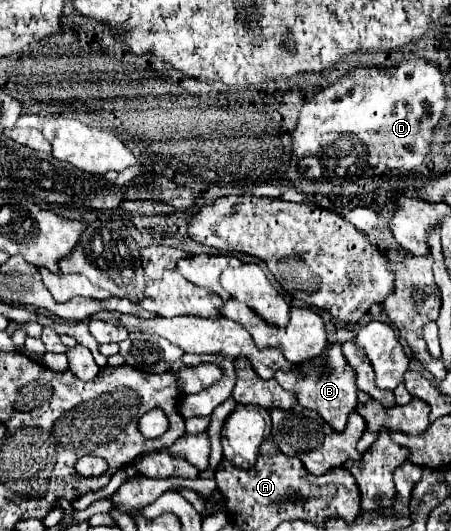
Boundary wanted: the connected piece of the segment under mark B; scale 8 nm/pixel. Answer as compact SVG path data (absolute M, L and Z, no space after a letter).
M339 342L329 344L329 348L319 358L311 362L303 362L301 374L305 378L291 372L277 372L275 380L285 390L291 390L303 408L317 412L333 430L341 432L347 424L349 414L355 410L355 404L357 404L357 386L353 380L353 370L347 366L347 360L341 354L341 344Z

